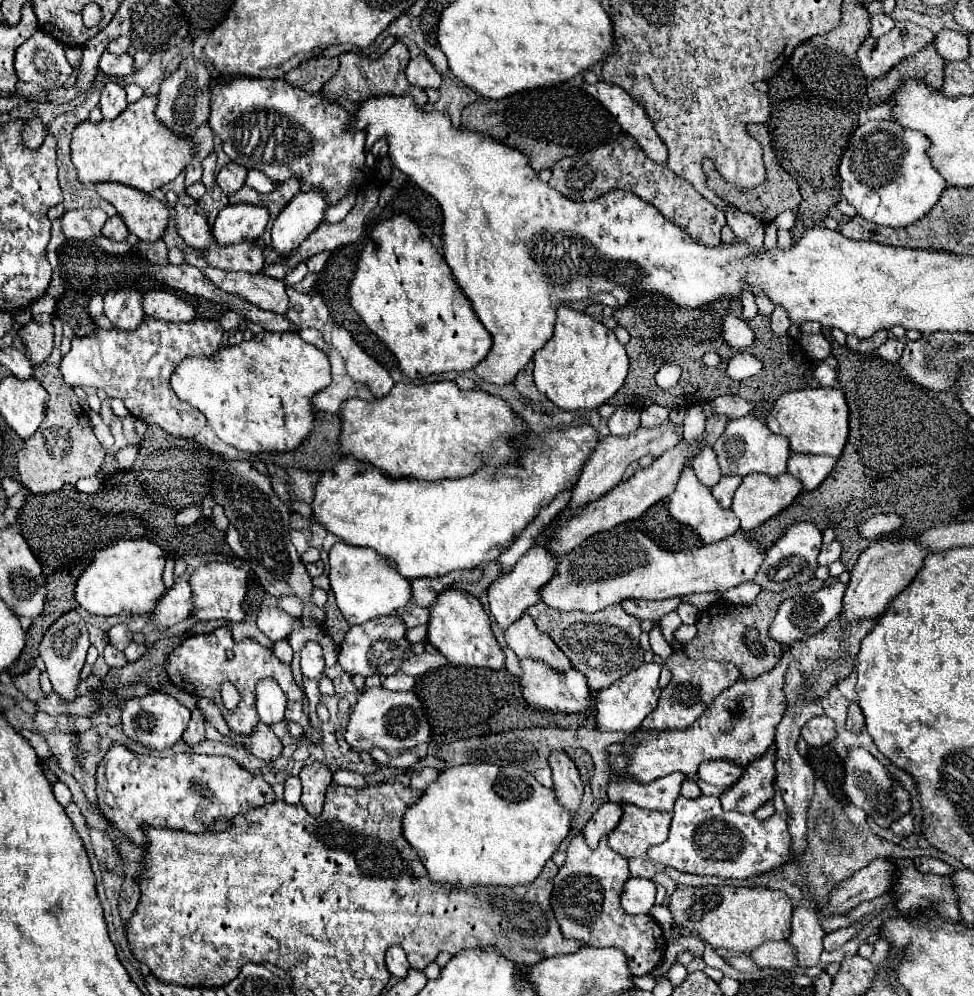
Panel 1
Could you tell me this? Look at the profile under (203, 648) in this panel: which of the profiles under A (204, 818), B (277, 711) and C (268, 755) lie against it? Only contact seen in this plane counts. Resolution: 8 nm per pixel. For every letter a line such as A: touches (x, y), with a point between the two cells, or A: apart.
A: apart
B: touches (280, 689)
C: touches (250, 732)

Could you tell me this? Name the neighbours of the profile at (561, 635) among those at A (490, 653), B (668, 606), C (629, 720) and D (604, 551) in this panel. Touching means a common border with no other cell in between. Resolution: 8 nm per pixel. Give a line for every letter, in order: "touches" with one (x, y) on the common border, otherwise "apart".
A: apart
B: touches (629, 613)
C: touches (620, 678)
D: touches (577, 609)

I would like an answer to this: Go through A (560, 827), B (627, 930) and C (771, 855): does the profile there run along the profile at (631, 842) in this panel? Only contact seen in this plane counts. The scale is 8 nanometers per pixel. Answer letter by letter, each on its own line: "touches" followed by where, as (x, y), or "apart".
A: apart
B: touches (614, 851)
C: touches (667, 834)

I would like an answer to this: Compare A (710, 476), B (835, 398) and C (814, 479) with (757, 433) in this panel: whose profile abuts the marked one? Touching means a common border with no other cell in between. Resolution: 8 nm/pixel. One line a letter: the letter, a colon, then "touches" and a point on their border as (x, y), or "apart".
A: touches (717, 461)
B: touches (777, 434)
C: touches (785, 461)

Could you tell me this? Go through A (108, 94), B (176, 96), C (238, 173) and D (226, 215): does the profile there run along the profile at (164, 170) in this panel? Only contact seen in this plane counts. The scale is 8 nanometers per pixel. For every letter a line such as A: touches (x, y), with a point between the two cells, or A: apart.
A: touches (117, 115)
B: touches (167, 127)
C: apart
D: apart

